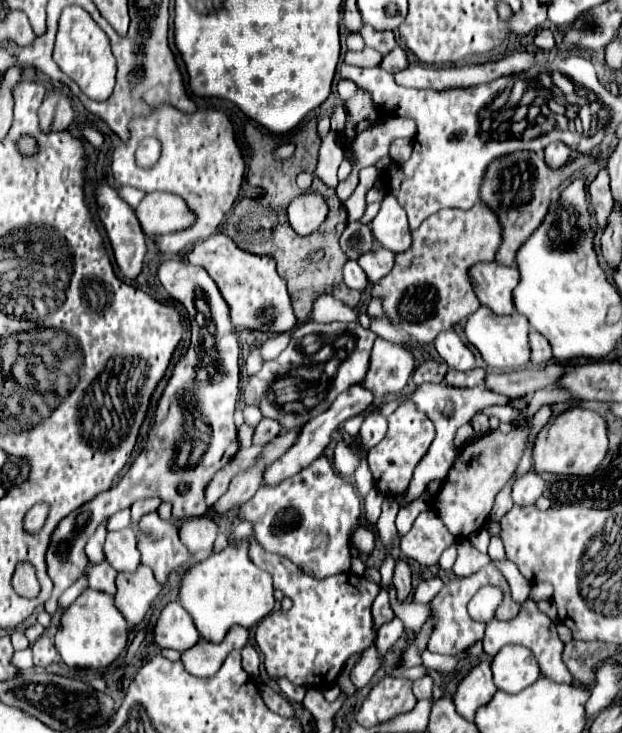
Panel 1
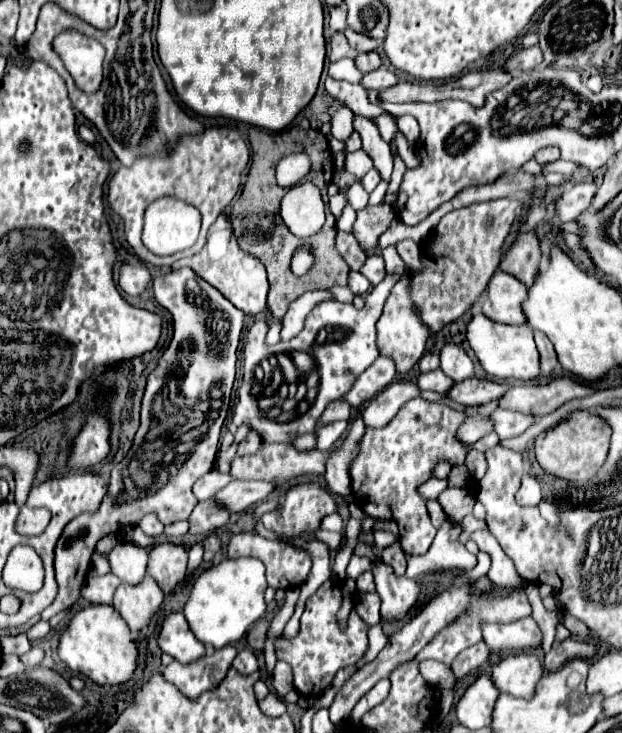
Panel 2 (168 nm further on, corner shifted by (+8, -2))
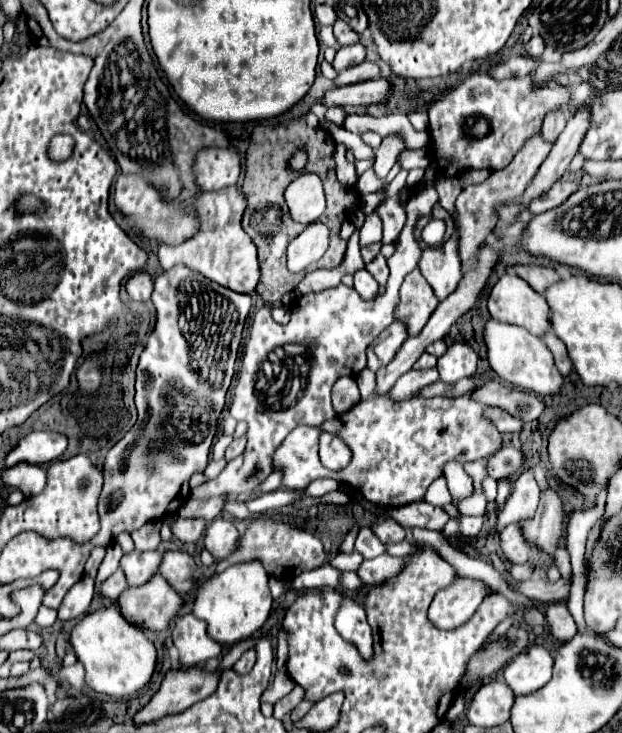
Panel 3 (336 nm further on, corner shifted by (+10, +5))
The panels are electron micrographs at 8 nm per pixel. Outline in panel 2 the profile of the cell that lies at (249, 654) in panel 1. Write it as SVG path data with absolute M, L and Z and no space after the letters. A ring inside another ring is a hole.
M245 648L245 650L241 650L241 652L237 654L235 662L233 662L233 668L239 670L241 674L253 674L253 672L259 668L259 664L257 664L257 656L255 656L253 648Z

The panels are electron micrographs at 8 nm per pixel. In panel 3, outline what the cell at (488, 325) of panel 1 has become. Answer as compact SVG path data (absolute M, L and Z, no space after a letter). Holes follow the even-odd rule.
M489 319L483 329L483 339L487 345L489 365L501 379L505 379L521 389L533 391L537 395L549 395L549 393L557 393L561 389L563 377L561 377L561 373L557 373L557 367L553 365L553 355L549 353L545 343L539 337L531 335L527 329Z

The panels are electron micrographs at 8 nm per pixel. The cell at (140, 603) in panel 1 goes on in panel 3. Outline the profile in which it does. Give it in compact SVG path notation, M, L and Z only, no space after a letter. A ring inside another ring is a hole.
M157 573L141 587L127 587L117 599L121 615L137 627L165 631L171 617L183 605L183 599Z

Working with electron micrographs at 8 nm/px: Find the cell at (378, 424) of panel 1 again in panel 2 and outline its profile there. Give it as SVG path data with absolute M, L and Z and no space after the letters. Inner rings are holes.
M399 380L391 382L387 388L383 388L363 410L363 420L367 426L381 428L385 426L397 412L399 408L407 402L421 396L421 390L415 382L409 380Z

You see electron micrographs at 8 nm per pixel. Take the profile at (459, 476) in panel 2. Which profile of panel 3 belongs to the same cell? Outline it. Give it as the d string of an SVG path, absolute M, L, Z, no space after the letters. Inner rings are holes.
M485 461L465 463L463 469L469 471L469 475L473 477L473 481L475 481L475 493L481 493L481 481L487 477L487 473L485 473Z

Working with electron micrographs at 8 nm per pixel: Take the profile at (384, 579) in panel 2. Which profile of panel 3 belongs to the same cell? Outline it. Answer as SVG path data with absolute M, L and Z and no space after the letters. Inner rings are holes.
M361 527L359 535L355 539L355 549L363 555L363 557L379 557L385 553L385 545L377 539L377 535L373 535L371 527Z

